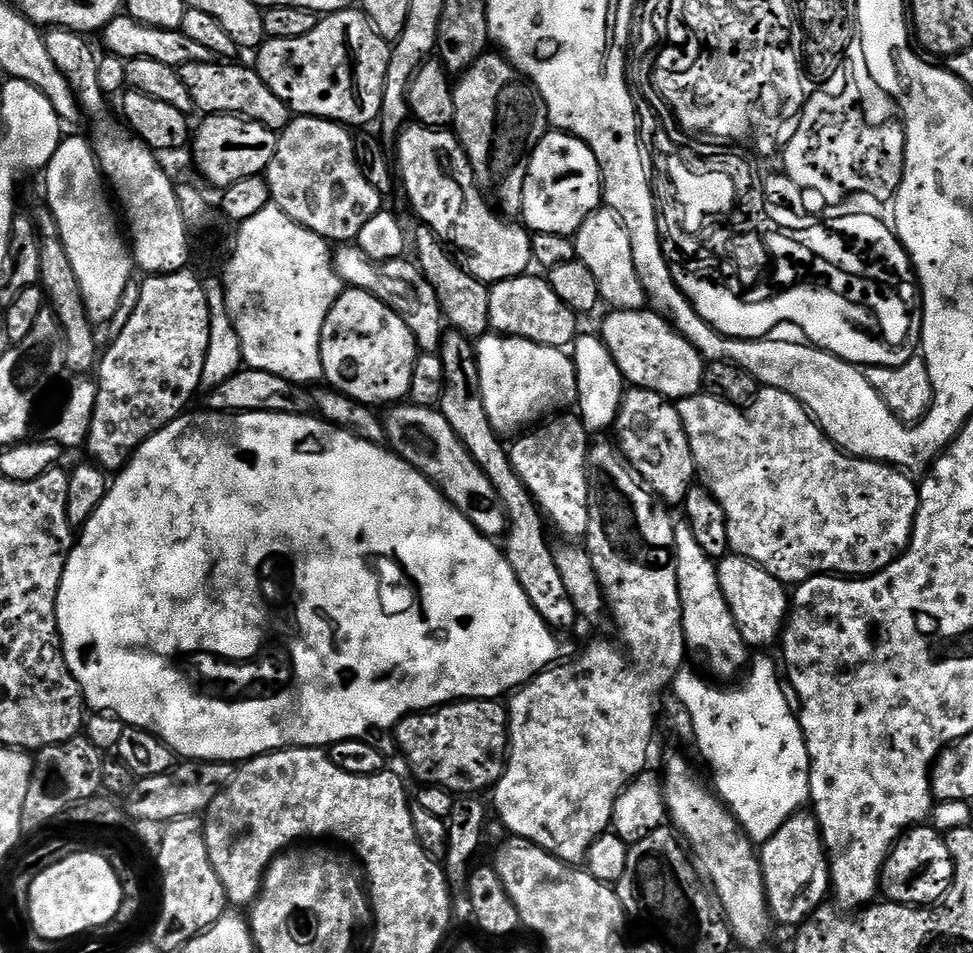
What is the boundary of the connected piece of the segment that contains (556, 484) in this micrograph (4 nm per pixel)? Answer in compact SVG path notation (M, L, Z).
M556 414L547 422L525 431L516 442L517 444L511 445L510 448L512 465L518 478L522 478L526 490L530 490L536 505L544 513L547 523L553 529L556 527L564 538L587 537L590 522L588 513L590 433L584 421L576 414Z

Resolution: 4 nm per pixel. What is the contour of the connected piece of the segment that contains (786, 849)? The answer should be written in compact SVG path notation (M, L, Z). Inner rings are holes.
M801 810L793 814L778 834L759 845L758 855L768 910L777 925L799 926L827 901L824 899L829 899L828 851L824 849L820 824L811 811Z

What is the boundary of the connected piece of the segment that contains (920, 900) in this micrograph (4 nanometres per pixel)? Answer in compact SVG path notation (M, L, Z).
M917 826L907 829L892 847L880 871L879 895L887 903L901 904L907 908L927 908L939 904L950 890L955 869L947 839L935 827Z

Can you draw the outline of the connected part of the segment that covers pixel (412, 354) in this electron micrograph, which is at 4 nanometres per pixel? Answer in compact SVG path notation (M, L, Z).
M348 288L336 299L330 314L326 314L320 343L324 380L336 391L358 402L373 406L395 406L401 403L408 396L417 355L416 339L414 334L410 334L406 322L402 322L399 314L390 310L378 298L374 298L374 294L364 292L360 288Z

